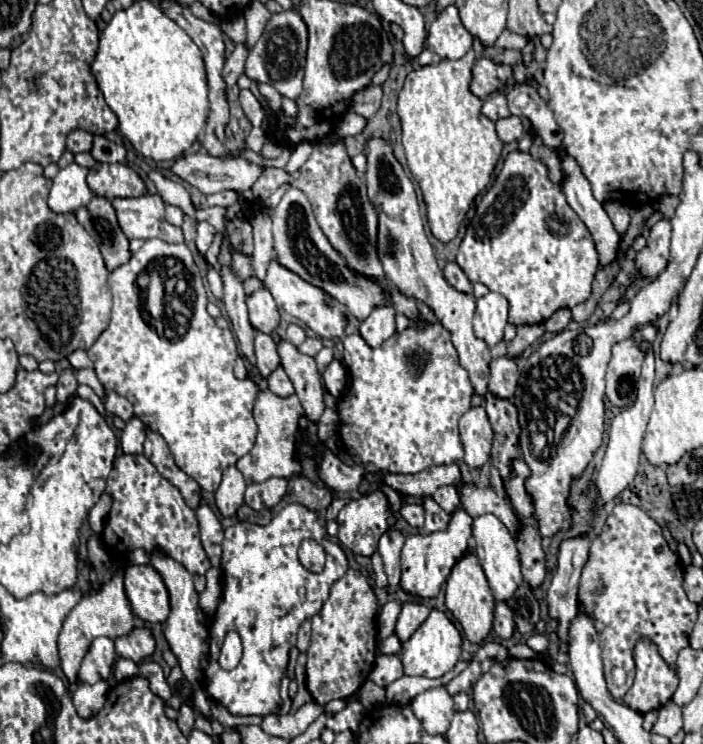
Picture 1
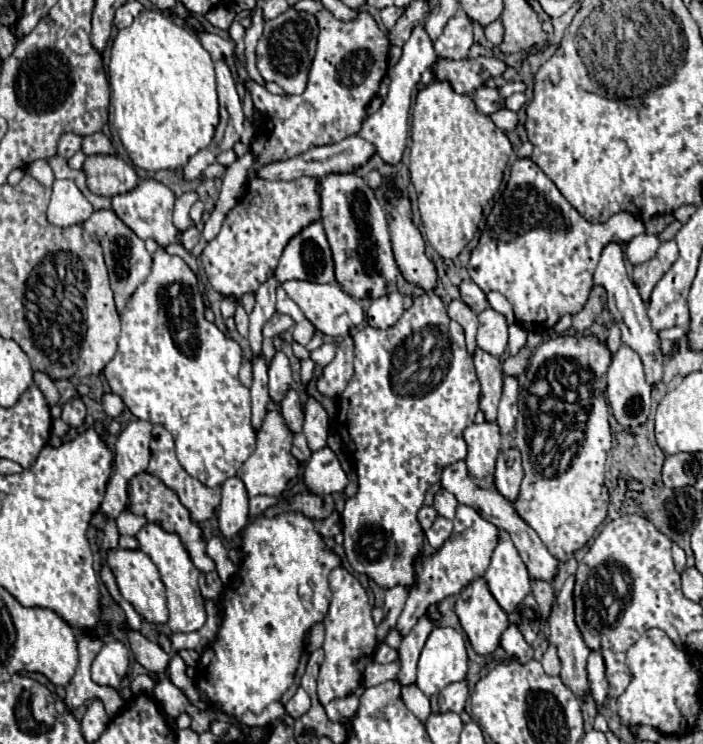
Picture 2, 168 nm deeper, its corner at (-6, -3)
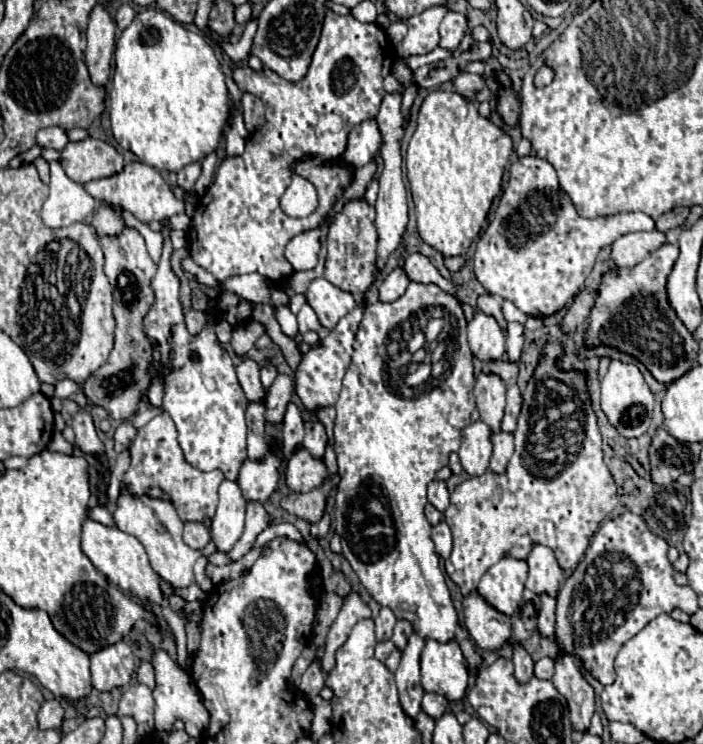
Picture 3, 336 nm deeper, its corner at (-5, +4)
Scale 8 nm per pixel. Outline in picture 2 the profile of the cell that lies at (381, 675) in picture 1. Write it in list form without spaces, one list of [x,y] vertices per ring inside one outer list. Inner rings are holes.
[[[402,686],[402,698],[406,708],[424,724],[426,718],[430,716],[430,700],[426,694],[418,690],[418,686]]]

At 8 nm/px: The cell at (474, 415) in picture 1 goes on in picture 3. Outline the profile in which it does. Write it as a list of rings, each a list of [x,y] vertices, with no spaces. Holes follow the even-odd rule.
[[[475,421],[465,427],[463,431],[463,443],[459,449],[459,459],[463,469],[475,477],[483,475],[489,467],[489,459],[493,453],[491,443],[491,429],[483,421]]]

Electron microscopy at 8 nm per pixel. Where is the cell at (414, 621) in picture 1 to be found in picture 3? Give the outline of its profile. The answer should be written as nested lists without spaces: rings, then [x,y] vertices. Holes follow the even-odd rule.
[[[413,633],[407,641],[407,647],[403,649],[403,659],[395,671],[401,705],[405,713],[413,719],[421,711],[421,699],[425,693],[419,683],[419,655],[423,645],[425,645],[425,639],[419,633]]]

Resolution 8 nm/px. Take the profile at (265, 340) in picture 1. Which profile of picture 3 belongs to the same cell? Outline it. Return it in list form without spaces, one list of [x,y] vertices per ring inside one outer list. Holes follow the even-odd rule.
[[[279,375],[267,391],[267,411],[265,411],[267,421],[279,423],[283,419],[285,407],[291,401],[291,393],[293,393],[291,379],[287,375]]]

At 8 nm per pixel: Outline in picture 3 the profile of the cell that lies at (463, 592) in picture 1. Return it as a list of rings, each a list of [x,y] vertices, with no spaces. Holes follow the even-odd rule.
[[[477,591],[469,593],[463,599],[465,627],[471,639],[481,647],[495,651],[499,649],[511,635],[511,619],[499,613],[493,605],[489,605]]]

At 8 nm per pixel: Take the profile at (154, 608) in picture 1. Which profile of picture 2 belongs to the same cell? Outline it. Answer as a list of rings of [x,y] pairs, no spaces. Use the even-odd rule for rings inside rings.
[[[114,548],[114,550],[108,550],[106,566],[112,570],[122,598],[128,600],[138,614],[142,614],[148,622],[156,622],[156,624],[168,622],[166,594],[164,594],[164,588],[162,588],[162,580],[160,580],[158,568],[150,560],[150,556],[146,556],[142,550]]]

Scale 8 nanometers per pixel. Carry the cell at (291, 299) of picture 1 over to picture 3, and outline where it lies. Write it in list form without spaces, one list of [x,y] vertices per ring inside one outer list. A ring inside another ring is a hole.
[[[323,277],[311,281],[311,285],[305,291],[305,297],[325,329],[333,329],[337,321],[345,317],[345,313],[351,313],[355,309],[353,295],[335,287]]]

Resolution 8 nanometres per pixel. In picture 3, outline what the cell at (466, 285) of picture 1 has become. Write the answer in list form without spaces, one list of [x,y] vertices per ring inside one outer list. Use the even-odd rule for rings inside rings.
[[[485,293],[485,295],[479,295],[479,299],[477,299],[477,309],[481,309],[483,313],[487,313],[487,315],[493,315],[497,321],[499,321],[499,325],[505,329],[505,319],[503,319],[503,315],[501,315],[501,297],[497,297],[497,295],[489,295],[489,293]]]

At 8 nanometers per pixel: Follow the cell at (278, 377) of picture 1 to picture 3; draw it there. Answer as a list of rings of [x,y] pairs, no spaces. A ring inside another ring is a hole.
[[[291,401],[287,405],[287,411],[285,411],[285,417],[283,417],[283,455],[285,457],[291,457],[295,447],[301,445],[303,441],[303,417],[301,417],[301,411],[299,407]]]

